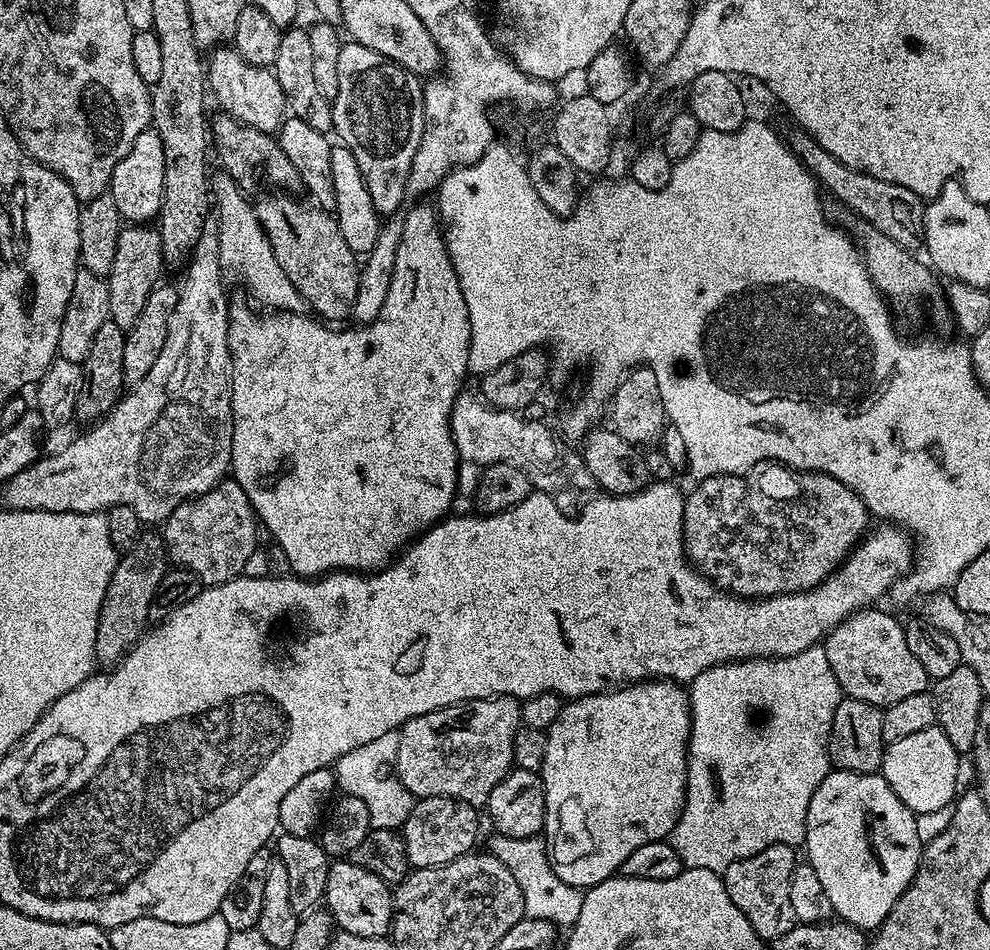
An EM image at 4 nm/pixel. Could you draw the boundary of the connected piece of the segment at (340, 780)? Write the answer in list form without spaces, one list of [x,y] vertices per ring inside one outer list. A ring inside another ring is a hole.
[[[399,731],[381,734],[374,742],[366,742],[366,746],[358,746],[350,750],[350,754],[342,754],[334,765],[337,789],[345,796],[362,798],[366,802],[366,810],[370,810],[370,822],[373,828],[399,829],[410,814],[414,797],[406,786],[396,777],[395,763],[398,754]]]

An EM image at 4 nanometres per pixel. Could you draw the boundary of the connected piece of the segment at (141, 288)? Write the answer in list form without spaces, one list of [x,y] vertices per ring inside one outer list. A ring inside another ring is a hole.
[[[143,224],[121,227],[113,268],[106,277],[110,290],[108,315],[118,327],[127,330],[138,321],[147,296],[161,283],[160,271],[165,271],[165,268],[162,242],[155,227]]]

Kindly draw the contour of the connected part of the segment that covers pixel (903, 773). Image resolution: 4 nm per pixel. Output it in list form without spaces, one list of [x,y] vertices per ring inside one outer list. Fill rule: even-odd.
[[[939,726],[926,730],[918,730],[918,734],[909,734],[907,738],[898,738],[898,742],[887,745],[884,749],[882,774],[902,798],[906,807],[915,813],[930,810],[942,810],[949,807],[957,799],[956,779],[960,776],[961,753],[950,746],[950,738]]]

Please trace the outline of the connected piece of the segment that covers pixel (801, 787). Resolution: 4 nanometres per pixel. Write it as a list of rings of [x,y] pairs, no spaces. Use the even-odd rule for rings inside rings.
[[[824,647],[807,648],[805,652],[793,656],[730,660],[726,664],[715,664],[693,678],[687,693],[688,705],[692,707],[692,725],[688,739],[686,794],[684,809],[670,837],[670,842],[674,850],[678,850],[678,858],[683,862],[684,867],[722,874],[734,862],[742,858],[750,858],[772,844],[803,845],[806,834],[806,810],[810,810],[810,798],[814,798],[814,790],[822,786],[822,778],[826,778],[830,771],[828,739],[834,722],[834,710],[838,710],[838,702],[842,698],[838,678],[834,678],[834,670],[830,670],[830,662],[826,662]]]

